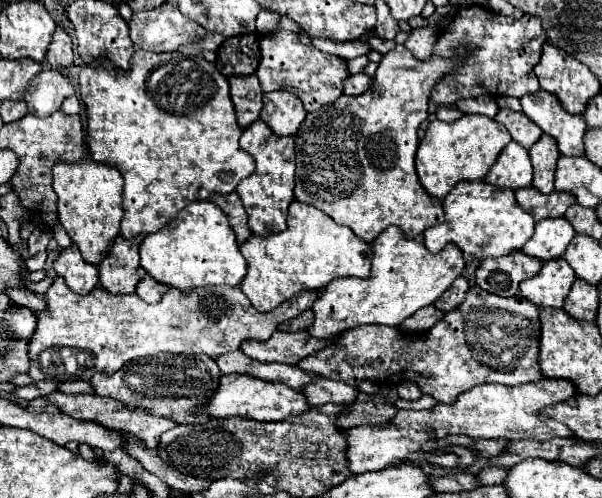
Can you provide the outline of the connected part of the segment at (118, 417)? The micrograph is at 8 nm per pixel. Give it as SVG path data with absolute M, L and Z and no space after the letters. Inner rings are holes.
M54 391L54 393L48 395L48 401L54 403L54 405L58 405L70 417L84 419L84 421L96 421L100 425L106 425L108 429L128 431L128 433L136 435L138 439L142 439L150 449L156 449L160 445L160 435L164 431L168 431L174 425L178 425L174 419L154 417L152 413L146 413L146 409L126 409L126 405L122 405L120 401L114 401L110 397L98 397L98 395L66 395L66 393Z

